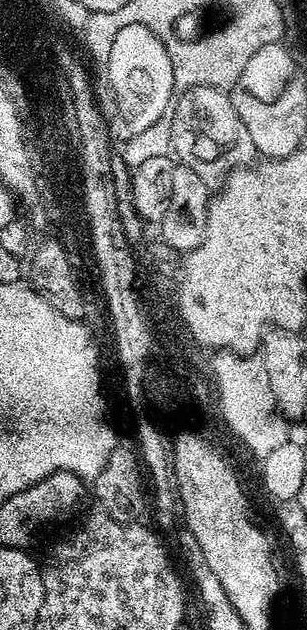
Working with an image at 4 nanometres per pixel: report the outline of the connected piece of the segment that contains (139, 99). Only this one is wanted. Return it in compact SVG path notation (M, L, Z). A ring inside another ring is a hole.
M145 25L125 26L116 35L115 42L109 43L109 56L104 67L113 69L113 84L117 84L117 92L121 92L121 112L129 112L133 116L133 135L140 137L152 124L161 120L161 115L170 111L175 100L171 61L168 58L164 42Z

